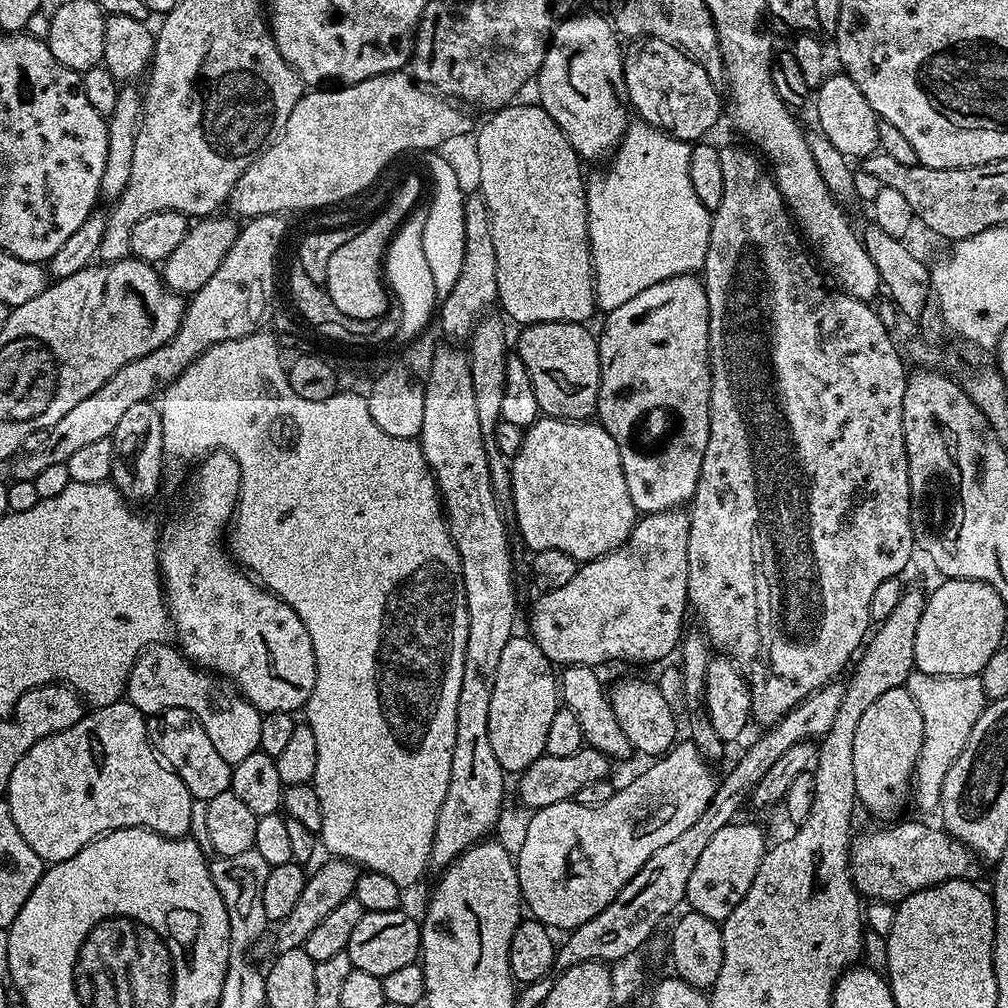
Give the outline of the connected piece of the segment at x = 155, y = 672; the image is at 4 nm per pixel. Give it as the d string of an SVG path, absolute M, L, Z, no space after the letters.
M171 643L152 644L137 658L128 676L126 699L145 717L157 716L162 710L190 710L190 714L202 722L202 730L210 734L210 742L214 742L218 754L222 754L230 765L242 762L242 758L250 758L250 754L260 751L262 713L232 681L207 668L197 668L185 658L179 647Z

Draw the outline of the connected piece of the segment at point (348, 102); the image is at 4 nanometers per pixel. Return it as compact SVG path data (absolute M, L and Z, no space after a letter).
M404 70L378 74L357 84L305 91L298 106L290 110L290 118L286 118L275 139L258 158L254 158L254 162L250 162L250 166L246 166L242 178L234 182L226 201L227 207L232 207L231 211L237 217L251 218L288 212L311 213L313 210L343 205L351 196L366 191L395 156L411 148L436 150L441 147L439 144L448 144L466 135L468 131L471 133L473 113L463 110L468 111L459 103L421 86Z

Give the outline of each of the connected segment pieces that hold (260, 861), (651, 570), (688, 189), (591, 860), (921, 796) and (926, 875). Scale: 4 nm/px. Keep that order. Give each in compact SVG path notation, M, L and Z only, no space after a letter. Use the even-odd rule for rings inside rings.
M253 848L240 854L213 859L209 868L214 884L226 904L230 925L230 957L227 959L227 970L232 972L232 960L244 960L244 964L254 963L251 949L266 927L269 927L270 921L266 918L266 909L263 908L263 887L266 886L271 864ZM236 952L240 952L240 956L236 956Z
M683 507L671 508L670 510L662 510L661 512L650 512L641 515L637 519L635 526L632 527L632 534L629 536L626 543L620 545L620 547L615 548L613 552L609 552L607 556L599 556L593 560L585 560L579 565L574 574L574 578L570 578L570 582L566 582L566 586L558 586L558 590L550 590L543 594L537 595L536 605L532 608L532 629L530 629L530 635L536 644L542 650L542 654L546 654L546 658L551 660L553 665L556 666L567 666L569 664L590 664L593 666L601 666L607 660L633 660L636 664L652 664L655 660L660 660L659 662L667 661L668 655L675 653L677 651L678 645L680 643L680 638L682 633L685 631L686 625L684 625L684 615L689 615L690 605L688 602L688 551L690 550L690 515Z
M632 122L620 144L614 149L614 155L607 161L608 169L601 176L596 176L587 181L588 190L588 237L592 247L592 269L596 275L596 303L601 309L611 310L622 306L622 302L630 302L634 294L642 294L646 286L654 286L663 280L669 280L672 276L696 274L704 267L706 250L710 242L710 226L712 225L712 212L702 202L698 202L698 194L694 194L694 186L690 183L690 150L692 144L686 140L676 140L667 132L661 132L659 128L652 128L643 122Z
M677 742L663 756L653 759L641 776L636 776L628 785L617 787L610 802L602 806L582 806L575 798L554 802L554 806L535 809L529 818L526 842L521 852L514 857L520 883L520 894L533 917L549 929L571 930L579 924L590 922L594 914L606 910L614 898L646 866L654 850L674 842L686 826L694 826L702 818L702 810L712 800L718 785L718 776L712 773L713 765L703 760L691 742Z
M914 670L908 676L906 687L922 714L922 750L916 759L910 788L914 794L916 791L918 807L936 810L940 806L942 782L946 782L950 766L954 766L958 754L962 754L970 730L974 730L974 722L984 713L989 698L979 676L935 676Z
M904 820L881 832L853 835L848 846L848 867L861 897L872 902L899 902L918 890L947 880L975 881L982 861L943 827L931 828L920 820Z

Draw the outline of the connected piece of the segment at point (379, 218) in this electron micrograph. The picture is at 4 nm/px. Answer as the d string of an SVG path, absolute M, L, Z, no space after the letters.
M408 176L396 188L396 193L388 200L388 205L369 222L365 228L356 228L354 238L346 242L330 258L330 267L326 273L326 287L333 298L335 306L350 318L381 319L383 312L390 308L390 296L386 291L384 271L384 254L388 251L388 243L396 235L396 231L404 225L408 215L421 203L420 180L416 176Z

